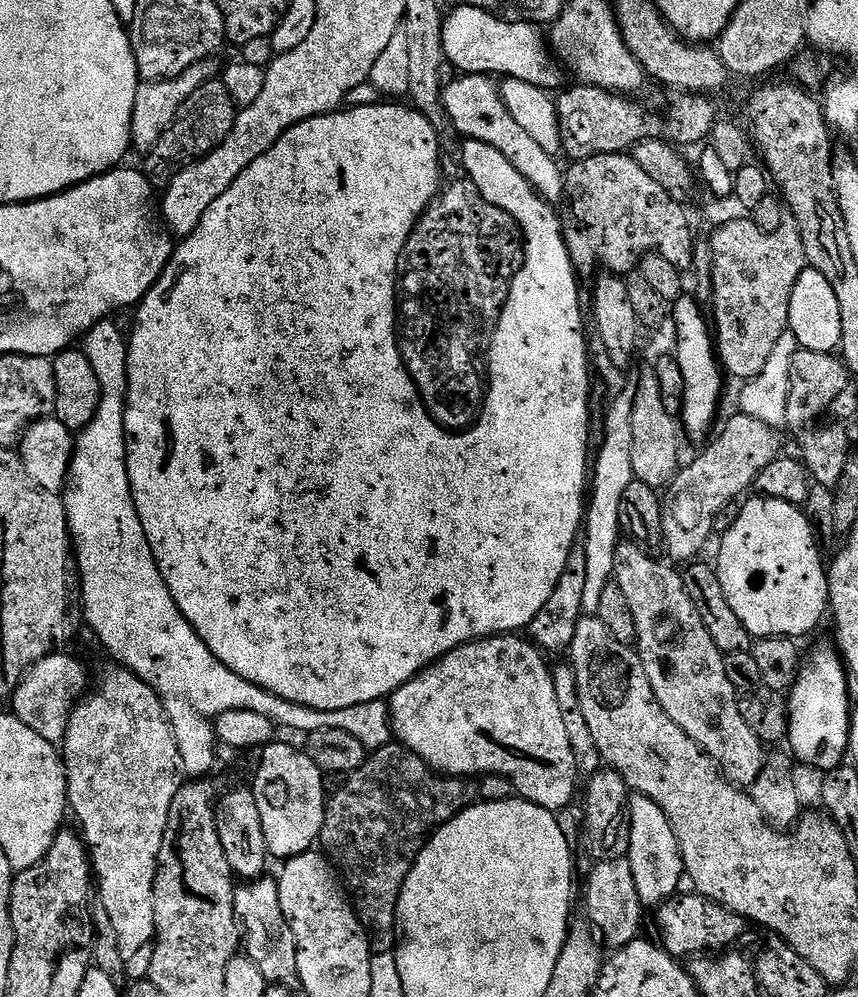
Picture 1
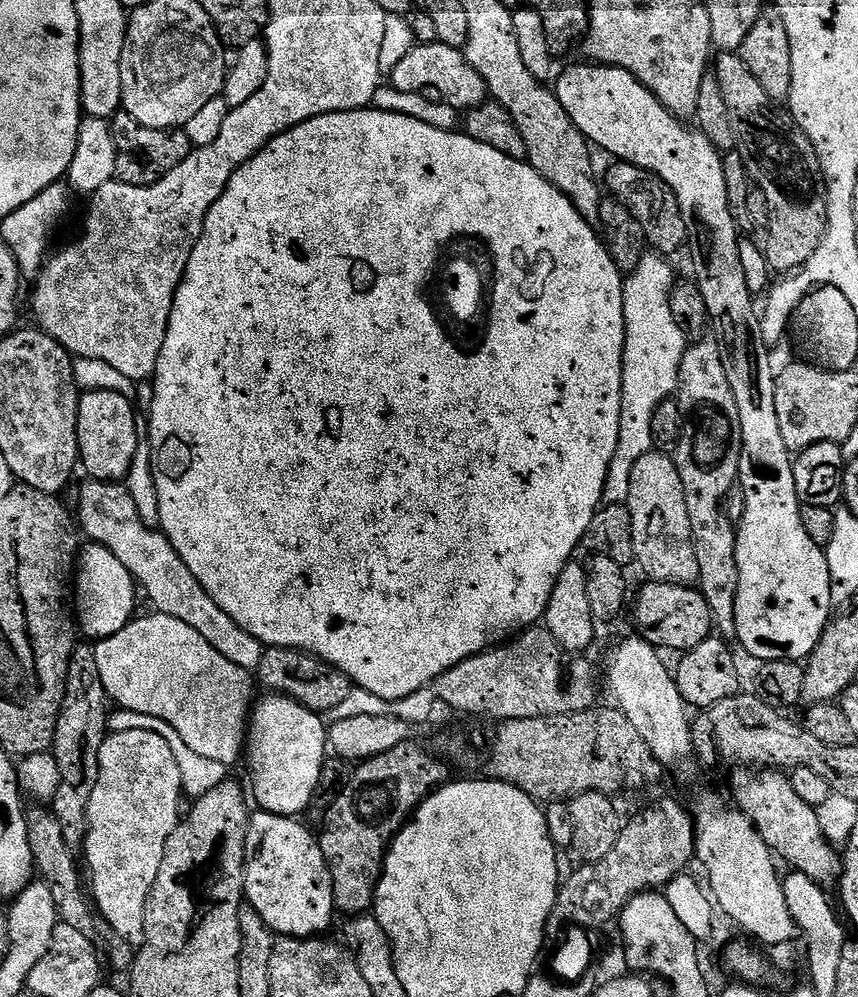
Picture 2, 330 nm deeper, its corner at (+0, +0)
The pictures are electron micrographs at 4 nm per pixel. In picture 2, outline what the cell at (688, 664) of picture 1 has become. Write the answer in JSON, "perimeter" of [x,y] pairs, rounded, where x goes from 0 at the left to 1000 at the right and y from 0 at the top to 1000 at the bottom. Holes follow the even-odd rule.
{"perimeter":[[[872,768],[859,771],[853,778],[857,809],[876,823],[893,849],[910,864],[914,862],[920,872],[939,877],[950,887],[973,888],[981,874],[981,859],[960,839],[952,811],[930,800],[922,781],[913,773],[878,772]]]}

